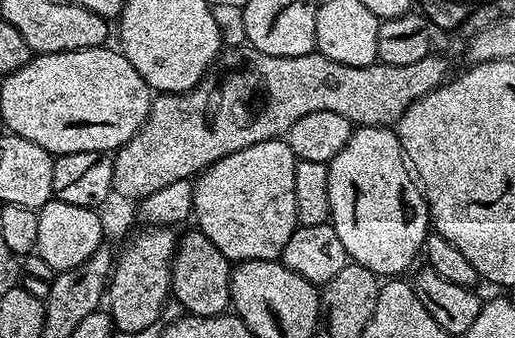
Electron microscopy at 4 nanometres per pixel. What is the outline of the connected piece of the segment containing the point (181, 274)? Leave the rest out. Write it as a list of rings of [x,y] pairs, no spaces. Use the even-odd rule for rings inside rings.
[[[192,229],[177,240],[177,250],[173,253],[171,264],[171,295],[182,308],[182,312],[198,315],[199,317],[211,317],[223,315],[230,310],[229,302],[229,272],[231,260],[201,232],[200,229]]]

